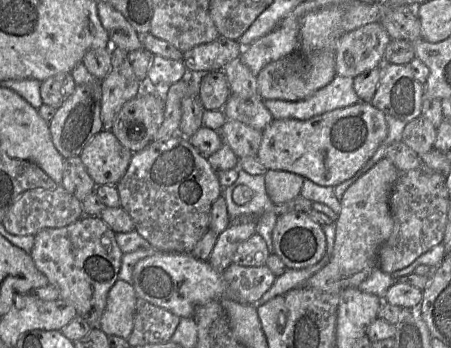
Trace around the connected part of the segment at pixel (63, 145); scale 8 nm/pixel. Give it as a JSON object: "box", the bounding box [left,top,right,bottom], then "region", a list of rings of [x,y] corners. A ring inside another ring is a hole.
{"box":[49,80,103,159],"region":[[[100,80],[96,83],[77,85],[73,94],[56,109],[49,121],[52,142],[65,159],[79,156],[91,139],[103,129],[101,96]]]}

